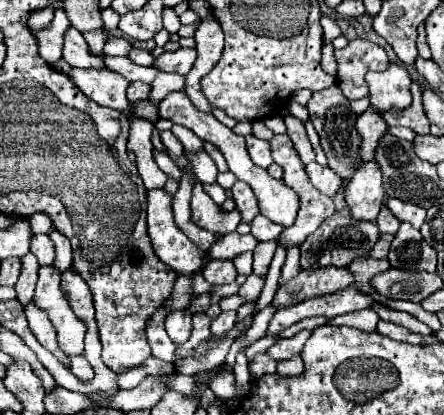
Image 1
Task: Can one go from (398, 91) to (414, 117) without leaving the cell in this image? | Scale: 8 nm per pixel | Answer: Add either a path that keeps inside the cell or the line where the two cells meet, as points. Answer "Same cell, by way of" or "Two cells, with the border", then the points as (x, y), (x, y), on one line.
Two cells, with the border (383, 114), (389, 110), (404, 110), (406, 109), (406, 107), (411, 106), (412, 96), (410, 88), (413, 81)

